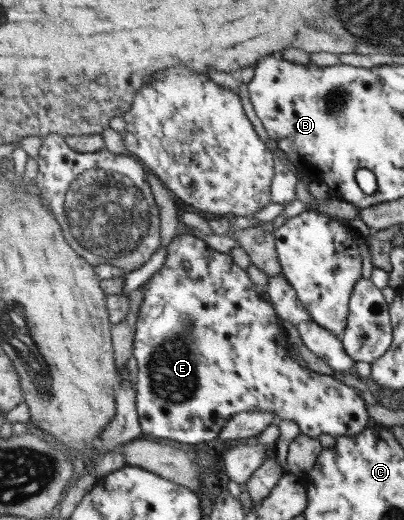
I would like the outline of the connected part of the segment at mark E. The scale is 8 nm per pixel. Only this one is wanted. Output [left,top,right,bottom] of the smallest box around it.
[134,236,369,445]

